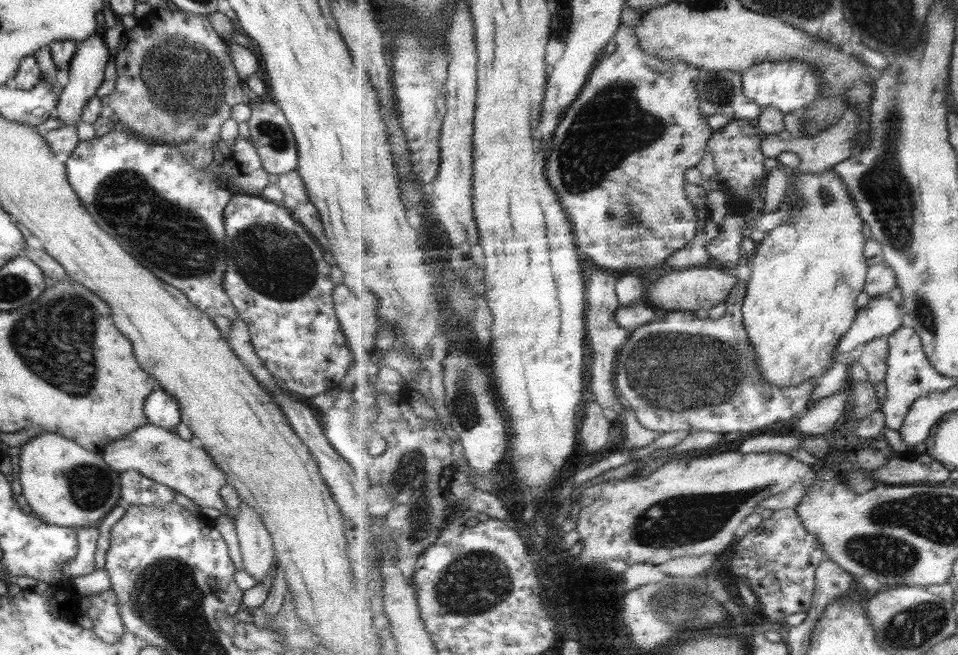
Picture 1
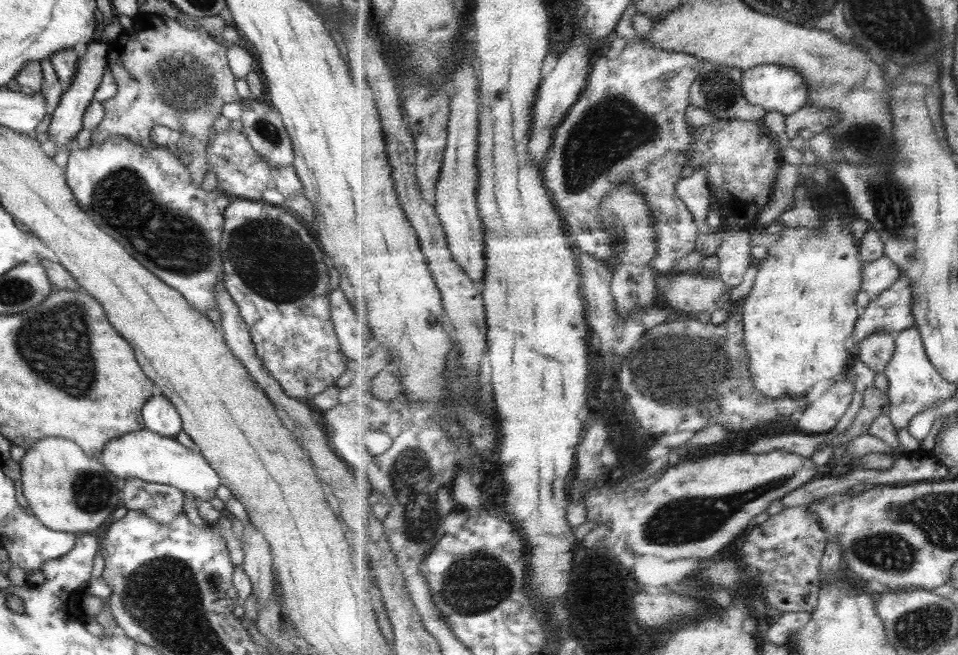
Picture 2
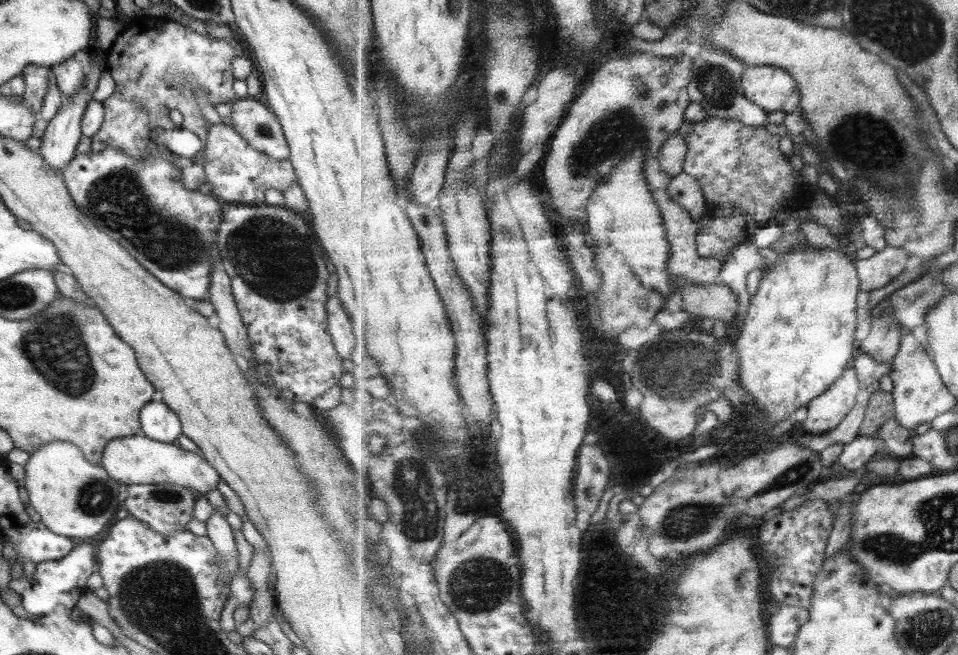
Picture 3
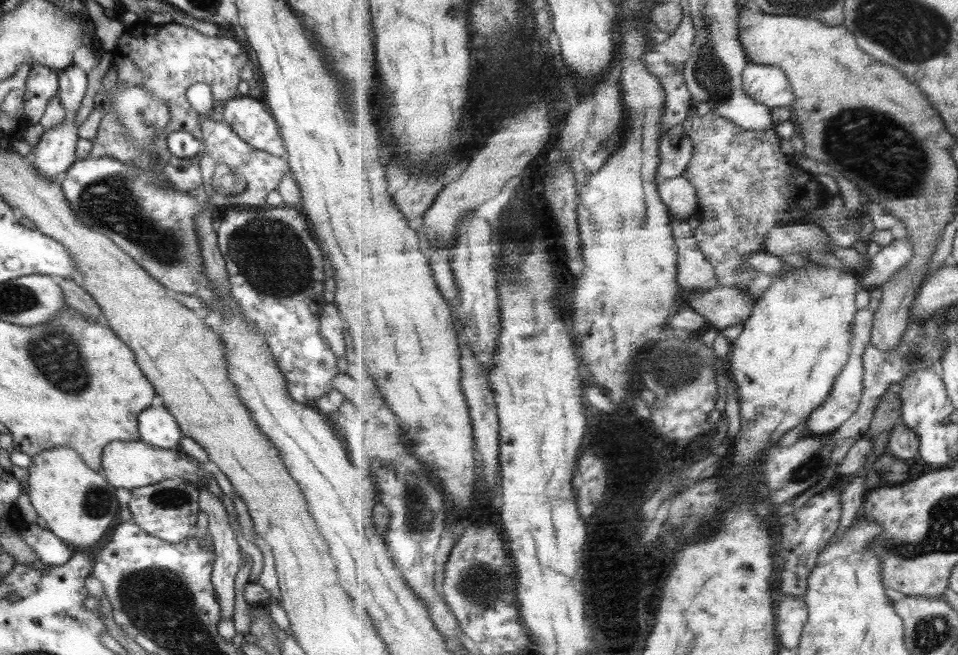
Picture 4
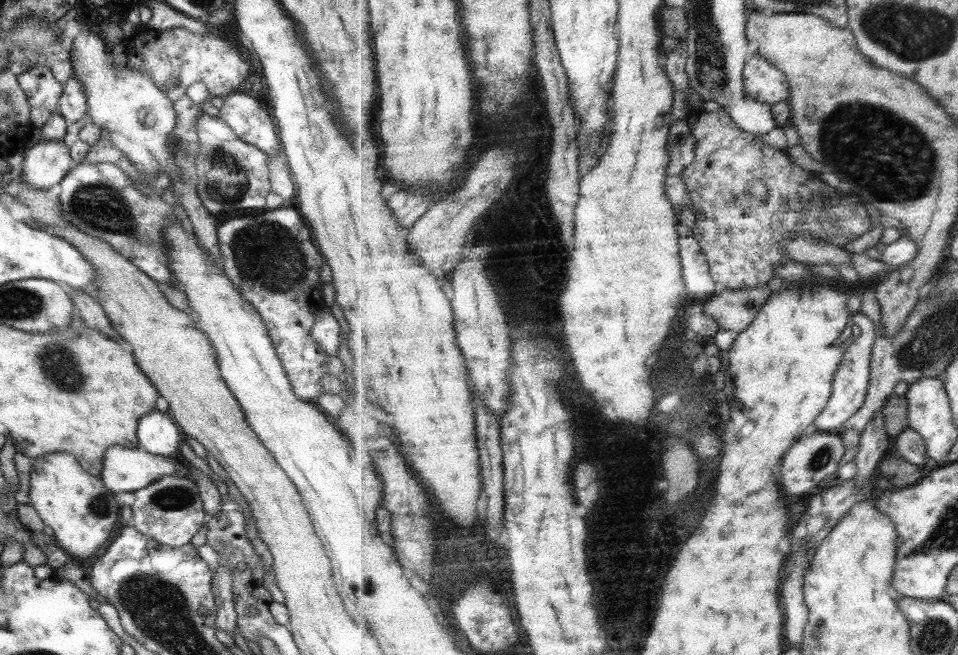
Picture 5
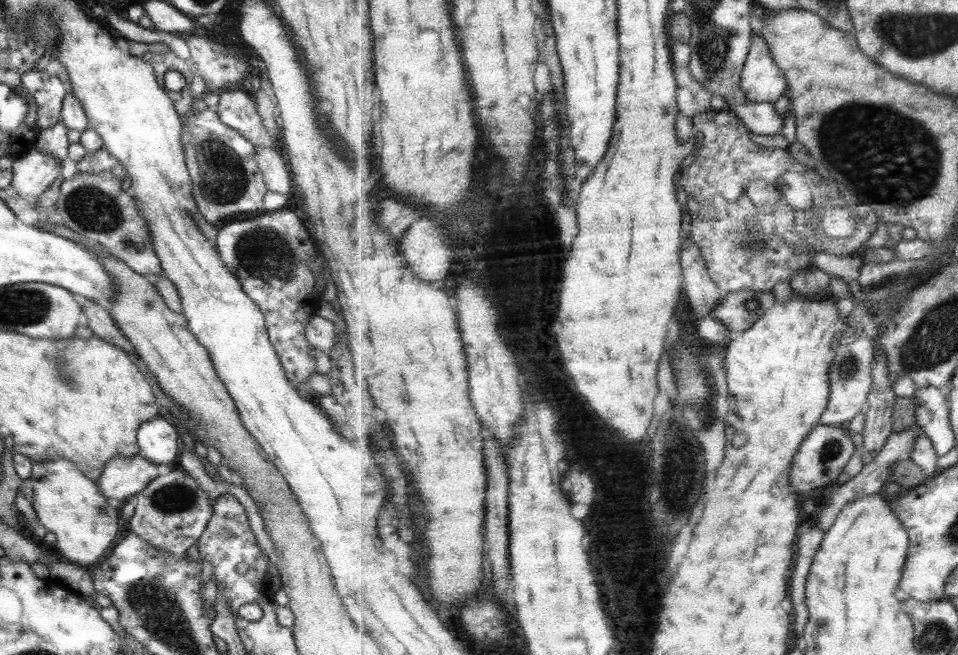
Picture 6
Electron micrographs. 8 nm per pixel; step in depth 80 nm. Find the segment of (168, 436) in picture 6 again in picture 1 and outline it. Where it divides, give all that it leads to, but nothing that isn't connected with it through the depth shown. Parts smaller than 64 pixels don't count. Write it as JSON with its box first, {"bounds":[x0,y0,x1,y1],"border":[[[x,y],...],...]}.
{"bounds":[143,388,180,430],"border":[[[161,388],[152,390],[146,396],[143,412],[148,423],[164,429],[175,430],[175,426],[180,422],[177,399],[165,393]]]}

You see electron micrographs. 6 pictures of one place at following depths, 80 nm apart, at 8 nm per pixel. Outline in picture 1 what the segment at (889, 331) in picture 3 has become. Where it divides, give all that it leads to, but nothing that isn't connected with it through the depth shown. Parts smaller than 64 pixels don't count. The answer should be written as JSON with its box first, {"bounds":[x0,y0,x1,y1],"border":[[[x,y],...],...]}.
{"bounds":[857,337,889,385],"border":[[[886,337],[877,338],[861,348],[857,362],[869,373],[869,381],[874,385],[886,380],[889,360],[889,341]]]}

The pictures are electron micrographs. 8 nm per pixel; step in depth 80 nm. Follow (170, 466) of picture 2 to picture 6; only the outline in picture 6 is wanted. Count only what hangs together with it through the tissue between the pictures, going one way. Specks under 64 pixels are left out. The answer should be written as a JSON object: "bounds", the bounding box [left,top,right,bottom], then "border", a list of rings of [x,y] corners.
{"bounds":[96,452,159,502],"border":[[[138,452],[131,456],[113,455],[104,464],[96,483],[106,499],[124,502],[127,496],[143,490],[159,474],[159,465],[144,459]]]}

